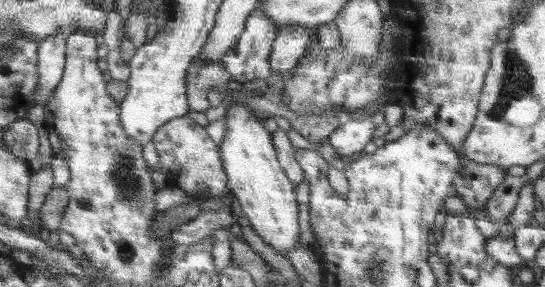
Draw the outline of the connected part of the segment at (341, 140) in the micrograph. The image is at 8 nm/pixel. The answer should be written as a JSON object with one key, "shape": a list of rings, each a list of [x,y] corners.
{"shape":[[[371,116],[349,120],[330,134],[328,142],[337,153],[355,156],[363,153],[365,145],[375,137],[375,129]]]}

